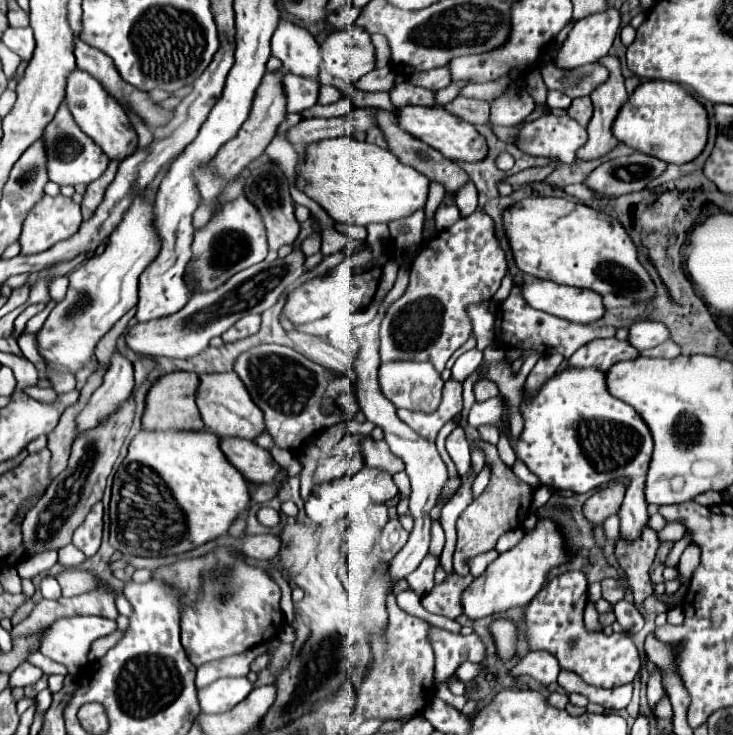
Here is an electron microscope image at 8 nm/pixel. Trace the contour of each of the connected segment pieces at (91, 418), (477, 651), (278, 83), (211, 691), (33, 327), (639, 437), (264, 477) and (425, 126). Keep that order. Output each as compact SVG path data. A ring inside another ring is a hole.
M113 353L111 365L103 377L103 383L95 393L89 397L83 411L77 415L77 437L83 435L83 431L89 431L91 427L99 427L107 415L113 415L119 411L119 405L127 401L127 397L133 393L135 381L133 381L133 365L119 353Z
M431 627L429 639L435 651L435 685L445 683L461 663L481 663L485 657L485 647L475 633L463 637L459 633Z
M279 69L279 71L267 71L265 77L263 77L263 85L259 85L259 91L255 93L255 103L251 107L251 115L247 117L247 121L243 123L243 127L237 131L235 139L229 139L215 155L213 159L213 169L225 177L225 179L235 179L239 173L243 173L247 169L247 165L257 159L265 147L269 145L269 141L275 137L277 133L277 127L279 123L285 119L287 111L285 111L285 101L287 97L283 95L283 75L285 75L285 69Z
M223 677L199 691L199 705L203 713L225 713L241 703L253 689L247 677Z
M51 299L42 312L36 314L27 322L26 328L23 333L38 332L44 325L44 322L46 321L49 313L51 312L53 307L55 307L55 305L55 301Z
M567 367L551 375L533 397L523 395L519 411L523 415L519 439L507 433L517 459L521 459L543 485L569 489L573 493L587 493L601 483L627 479L629 487L619 509L621 539L625 543L639 539L649 519L643 483L653 453L653 439L637 411L631 411L627 403L609 395L605 373L599 369Z
M219 439L219 447L229 463L253 483L271 483L279 471L269 451L247 439Z
M405 105L405 107L399 107L395 109L395 123L409 135L421 139L423 143L431 145L433 149L437 149L439 153L443 153L447 159L451 161L467 161L467 163L475 163L475 161L481 161L485 159L487 155L487 143L485 143L485 137L477 133L477 129L451 115L445 107L423 107L423 105Z

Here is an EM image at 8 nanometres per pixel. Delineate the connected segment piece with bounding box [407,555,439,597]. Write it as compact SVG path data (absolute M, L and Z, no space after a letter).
M427 555L427 557L421 561L421 565L407 577L409 587L411 587L419 597L427 595L427 593L433 589L433 573L435 573L437 565L439 565L439 559Z

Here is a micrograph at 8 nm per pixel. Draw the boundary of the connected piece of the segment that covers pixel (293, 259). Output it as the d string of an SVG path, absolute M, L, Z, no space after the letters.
M293 251L285 259L261 261L253 267L247 267L233 275L227 283L213 291L193 293L183 309L167 319L151 319L147 323L133 325L127 335L127 347L141 357L171 357L171 359L189 359L209 347L213 337L223 335L229 327L233 327L241 317L251 313L263 313L273 307L279 295L305 273L305 255L301 251Z

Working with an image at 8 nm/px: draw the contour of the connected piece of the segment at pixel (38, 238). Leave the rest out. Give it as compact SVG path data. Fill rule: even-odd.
M43 195L43 199L27 213L19 237L21 253L33 255L47 251L55 243L71 237L81 225L81 207L65 195Z

